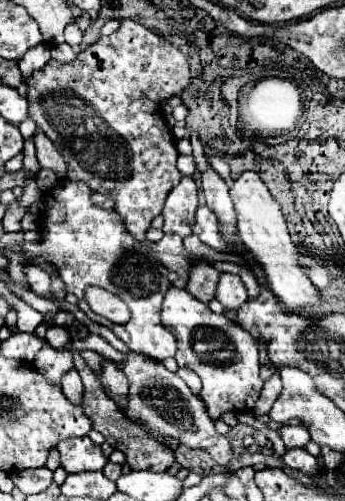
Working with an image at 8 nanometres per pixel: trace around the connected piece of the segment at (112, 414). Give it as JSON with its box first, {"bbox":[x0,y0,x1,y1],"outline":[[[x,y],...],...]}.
{"bbox":[73,352,173,472],"outline":[[[73,352],[73,360],[75,360],[75,370],[81,374],[83,378],[83,386],[85,386],[85,394],[83,394],[83,412],[91,418],[93,428],[99,430],[107,442],[113,444],[113,448],[119,448],[125,452],[127,456],[127,464],[133,470],[155,470],[155,472],[165,472],[173,462],[173,450],[169,446],[163,446],[161,442],[153,440],[147,432],[143,432],[143,428],[135,426],[133,422],[129,422],[123,412],[119,412],[119,408],[115,406],[115,402],[111,398],[107,398],[105,390],[101,390],[101,384],[97,382],[97,378],[93,376],[93,372],[87,368],[87,364],[83,362],[83,358],[79,356],[79,352]]]}

